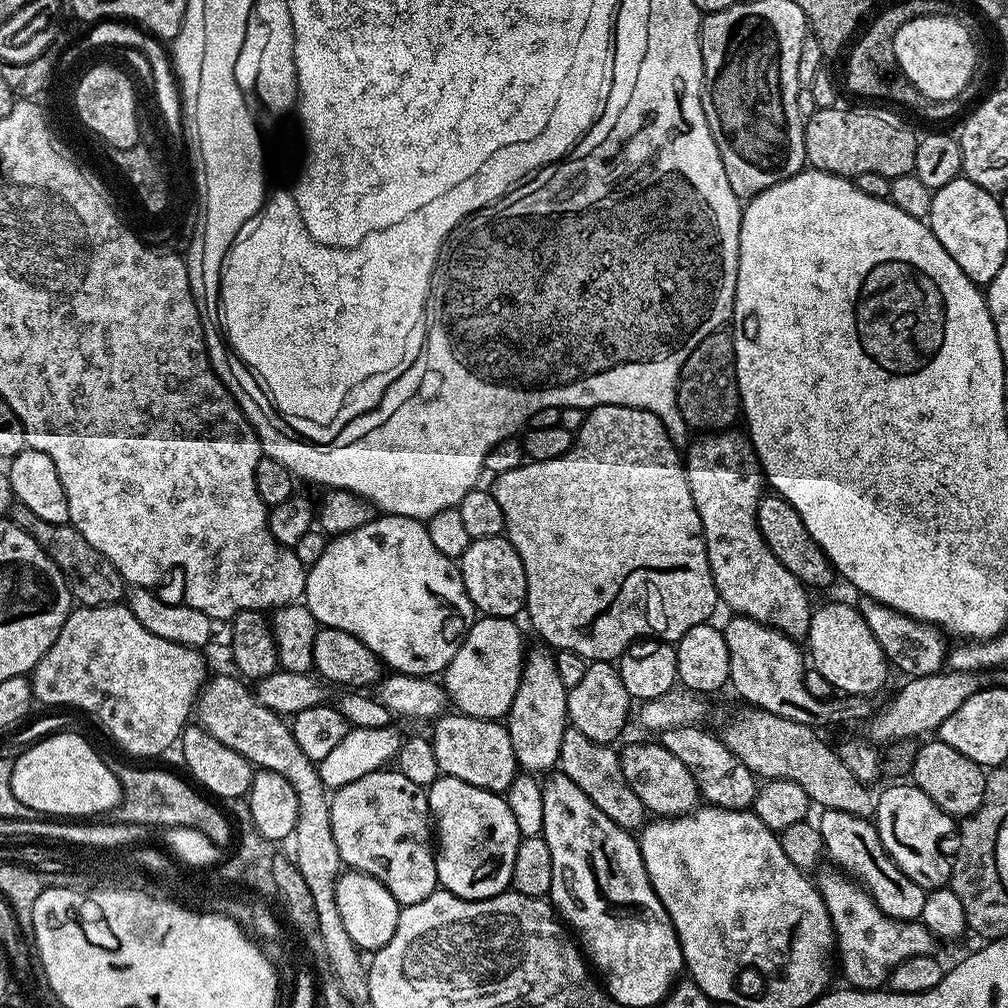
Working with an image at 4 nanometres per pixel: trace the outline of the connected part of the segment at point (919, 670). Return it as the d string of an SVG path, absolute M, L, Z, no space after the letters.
M860 596L858 607L866 626L870 626L870 634L878 638L878 646L882 646L882 654L888 659L889 665L905 677L929 676L941 671L946 664L946 647L944 648L945 633L935 624L923 624L909 616L903 616L898 610L879 604L874 598Z

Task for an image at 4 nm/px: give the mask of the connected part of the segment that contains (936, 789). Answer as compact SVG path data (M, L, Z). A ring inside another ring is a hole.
M939 738L929 739L927 742L915 749L915 756L912 757L910 769L911 783L921 788L936 805L947 815L953 818L967 818L982 806L985 789L990 785L990 780L984 777L985 769L978 762L966 758L959 750L946 746Z

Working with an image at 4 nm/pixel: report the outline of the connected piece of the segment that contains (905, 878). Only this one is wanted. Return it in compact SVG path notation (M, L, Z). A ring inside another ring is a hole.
M833 808L819 813L818 827L822 834L824 851L827 859L833 860L835 867L844 875L852 877L872 901L879 906L882 914L895 920L919 921L922 914L922 902L925 889L916 885L912 879L893 862L890 854L882 846L882 838L878 834L875 823L871 819L846 814Z

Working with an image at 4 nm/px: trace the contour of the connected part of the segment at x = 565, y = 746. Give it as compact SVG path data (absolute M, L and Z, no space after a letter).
M570 726L563 732L558 768L566 774L566 778L570 778L570 782L575 782L581 788L582 794L586 794L586 798L590 798L590 802L594 802L602 814L606 814L606 818L610 818L610 822L620 828L639 830L646 823L646 809L622 774L620 757L621 753L615 747L592 741Z

